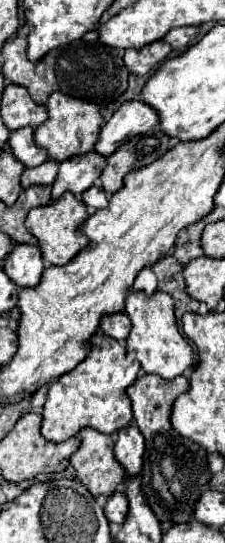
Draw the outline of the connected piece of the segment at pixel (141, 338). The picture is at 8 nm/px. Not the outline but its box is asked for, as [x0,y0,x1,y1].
[124,291,194,381]

